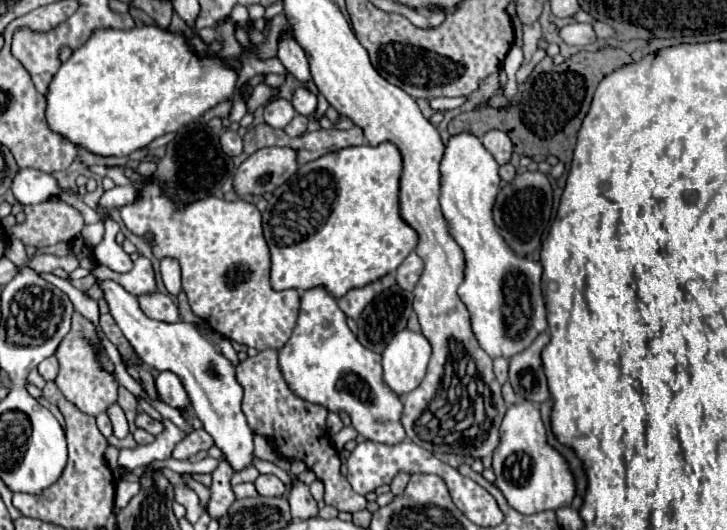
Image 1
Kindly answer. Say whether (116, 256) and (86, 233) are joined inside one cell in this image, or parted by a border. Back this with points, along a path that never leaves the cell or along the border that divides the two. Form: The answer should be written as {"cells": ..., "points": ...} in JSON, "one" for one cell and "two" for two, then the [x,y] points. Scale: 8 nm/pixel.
{"cells":"two","points":[[95,247],[96,245],[99,245],[102,242],[102,239],[104,239],[104,233],[106,232],[106,228],[104,227],[104,223],[101,218]]}

